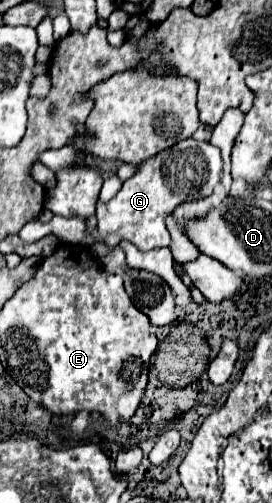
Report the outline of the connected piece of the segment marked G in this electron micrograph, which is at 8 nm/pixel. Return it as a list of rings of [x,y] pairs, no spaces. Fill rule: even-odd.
[[[195,138],[181,140],[147,162],[141,162],[137,172],[123,182],[121,190],[107,204],[97,206],[99,232],[117,234],[123,240],[133,242],[143,252],[169,246],[171,236],[165,226],[167,214],[173,214],[175,208],[185,202],[211,196],[213,188],[221,182],[221,174],[223,158],[217,146]]]

